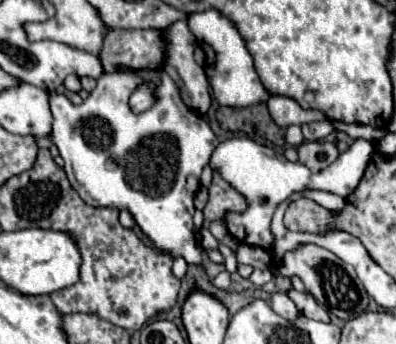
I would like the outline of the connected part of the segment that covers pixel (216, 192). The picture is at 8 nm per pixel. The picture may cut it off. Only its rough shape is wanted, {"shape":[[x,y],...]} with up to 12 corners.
{"shape":[[218,174],[208,188],[206,220],[222,220],[228,210],[246,210],[244,196]]}

